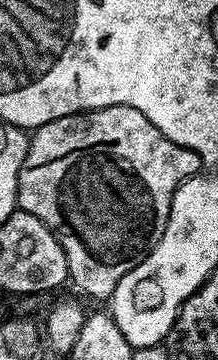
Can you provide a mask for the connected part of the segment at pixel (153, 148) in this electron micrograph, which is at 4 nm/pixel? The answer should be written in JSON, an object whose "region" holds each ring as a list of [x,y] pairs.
{"region":[[[125,105],[89,109],[83,113],[75,113],[62,119],[53,119],[50,123],[41,125],[39,129],[31,134],[28,142],[28,154],[18,175],[16,203],[23,212],[34,215],[34,219],[42,222],[52,232],[54,239],[58,239],[58,243],[66,255],[68,276],[71,284],[76,284],[88,297],[104,297],[104,299],[108,299],[111,298],[114,287],[118,287],[122,275],[130,272],[158,243],[158,239],[168,222],[170,203],[172,202],[174,191],[178,191],[178,187],[188,177],[197,176],[201,169],[202,162],[197,153],[182,147],[178,143],[174,143],[170,139],[166,139],[166,135],[162,135],[162,131],[158,131],[158,127],[154,127],[154,123],[150,123],[150,119],[146,119],[146,115],[142,115],[142,111]]]}

